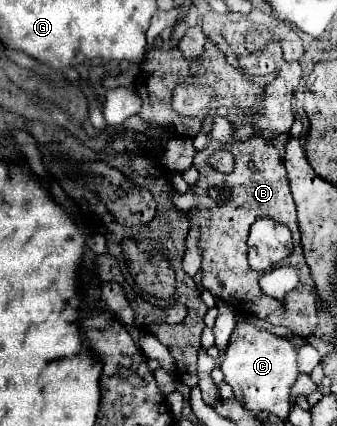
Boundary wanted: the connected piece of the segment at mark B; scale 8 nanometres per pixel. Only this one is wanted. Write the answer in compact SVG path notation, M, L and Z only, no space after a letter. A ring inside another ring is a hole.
M253 137L249 141L231 141L231 143L223 143L223 147L215 147L215 151L229 151L233 153L235 157L235 167L231 173L221 173L217 171L215 167L207 165L207 153L205 149L199 151L195 155L195 161L193 165L199 169L201 177L199 181L193 185L193 191L199 195L199 203L195 209L189 211L189 217L191 217L191 223L199 223L199 229L201 229L201 241L199 241L199 247L201 247L201 255L203 255L203 263L201 263L201 269L203 269L203 287L207 291L213 293L213 297L229 303L235 307L235 311L239 313L245 313L245 315L255 315L271 325L285 325L289 327L295 335L299 337L309 337L315 327L317 327L317 295L315 295L315 289L313 289L313 279L311 279L311 273L309 273L309 267L305 263L305 257L303 257L303 251L301 251L301 233L299 233L299 225L297 225L297 211L295 211L295 203L293 203L293 197L291 197L291 191L289 191L289 179L287 179L287 171L283 167L283 159L279 155L279 151L269 145L267 141L263 141L261 137ZM211 187L217 187L223 195L227 195L229 199L225 199L223 203L219 203L219 199L211 199L209 197L209 189ZM257 217L273 217L275 221L281 221L285 223L289 229L291 229L291 235L293 235L293 253L289 259L283 261L283 265L295 265L299 267L299 287L293 289L289 295L285 295L283 299L275 299L275 297L267 297L261 287L259 287L259 271L253 271L249 261L247 261L247 235L249 235L250 227L253 221L257 220Z

